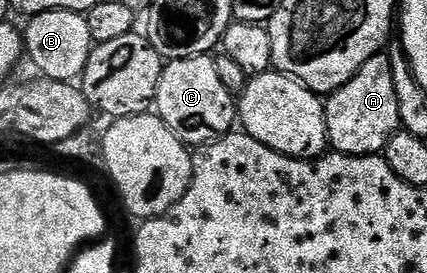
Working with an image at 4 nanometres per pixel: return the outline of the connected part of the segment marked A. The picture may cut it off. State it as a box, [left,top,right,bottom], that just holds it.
[326,53,402,156]

